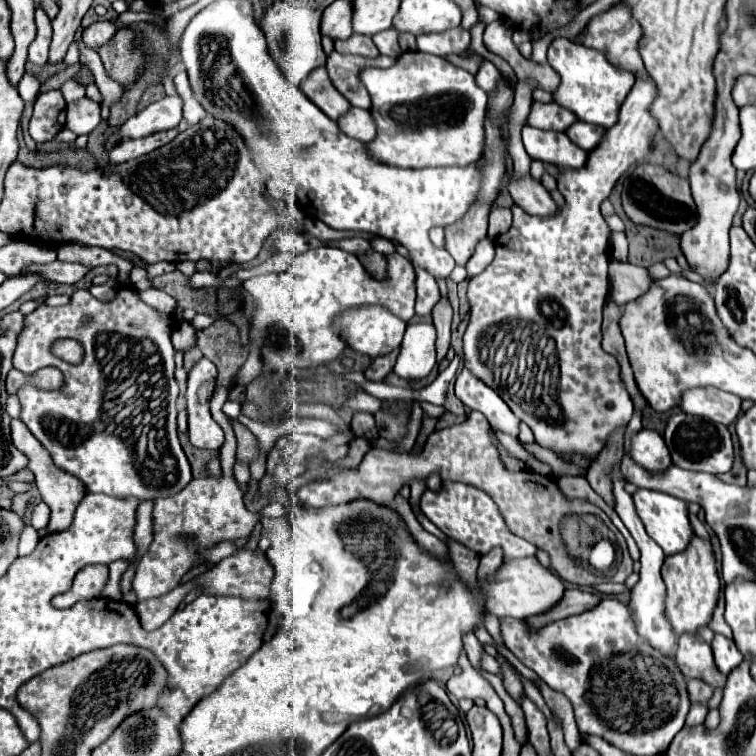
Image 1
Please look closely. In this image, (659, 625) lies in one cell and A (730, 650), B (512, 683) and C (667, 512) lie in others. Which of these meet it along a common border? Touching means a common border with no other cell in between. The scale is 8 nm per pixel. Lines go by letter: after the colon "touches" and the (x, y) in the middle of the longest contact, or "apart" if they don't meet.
A: apart
B: apart
C: touches (645, 528)

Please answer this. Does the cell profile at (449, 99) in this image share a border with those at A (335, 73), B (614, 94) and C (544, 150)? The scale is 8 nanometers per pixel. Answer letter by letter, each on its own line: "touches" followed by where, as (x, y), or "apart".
A: touches (364, 84)
B: apart
C: apart

